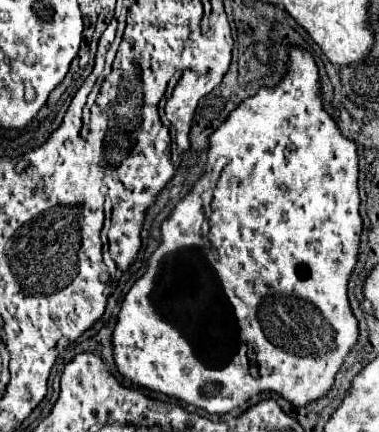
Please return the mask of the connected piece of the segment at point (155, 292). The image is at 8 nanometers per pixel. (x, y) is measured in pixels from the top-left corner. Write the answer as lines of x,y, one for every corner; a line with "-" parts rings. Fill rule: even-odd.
292,47
290,63
288,63
288,77
282,79
280,85
274,89
262,87
254,97
248,97
230,113
230,117
210,137
208,163
216,163
220,157
228,157
228,165
222,169
222,173
216,181
216,187
212,191
212,203
210,203
212,213
210,213
208,221
204,215
204,201
202,201
202,193
204,193
204,187
208,185
208,181
202,179
194,185
190,195
186,195
176,205
172,215
168,217
168,221
162,223
162,243
150,257
146,273
132,285
132,289
128,291
128,295
122,303
118,323
116,323
116,329
112,335
116,367
134,385
182,399
184,403
190,403
190,405
204,409
212,415
226,415
234,409
240,409
252,395
264,392
278,393
292,405
304,407
308,401
316,401
330,391
344,357
350,353
352,345
358,339
358,321
352,315
346,291
348,291
350,273
354,271
354,265
358,261
358,243
360,243
360,233
362,233
362,217
358,213
360,197
358,197
356,145
350,139
342,137
338,125
324,111
322,97
320,97
320,83
318,83
318,67
316,67
314,59
310,57
310,53
306,53
298,47
-
238,325
248,325
248,329
244,329
246,339
240,337
242,333
240,333

